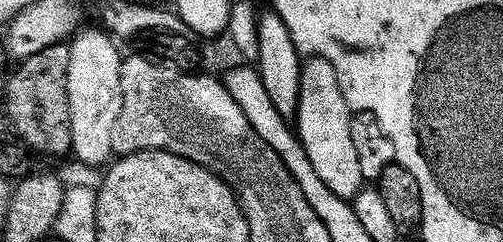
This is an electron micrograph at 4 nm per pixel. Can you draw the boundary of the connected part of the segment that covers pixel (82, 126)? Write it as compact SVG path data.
M84 27L69 44L71 152L83 164L106 165L113 156L113 122L117 122L117 114L121 114L123 60L121 55L119 56L120 45L102 27L86 28Z

